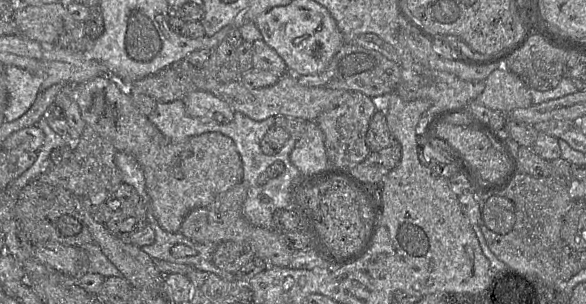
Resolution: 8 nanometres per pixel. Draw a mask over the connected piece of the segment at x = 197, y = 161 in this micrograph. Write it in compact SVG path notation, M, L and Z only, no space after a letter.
M96 77L73 87L85 123L108 139L117 152L133 155L141 166L153 214L163 230L179 232L191 210L209 205L242 182L241 158L229 137L219 132L208 132L173 143L135 107L128 89L116 78Z

